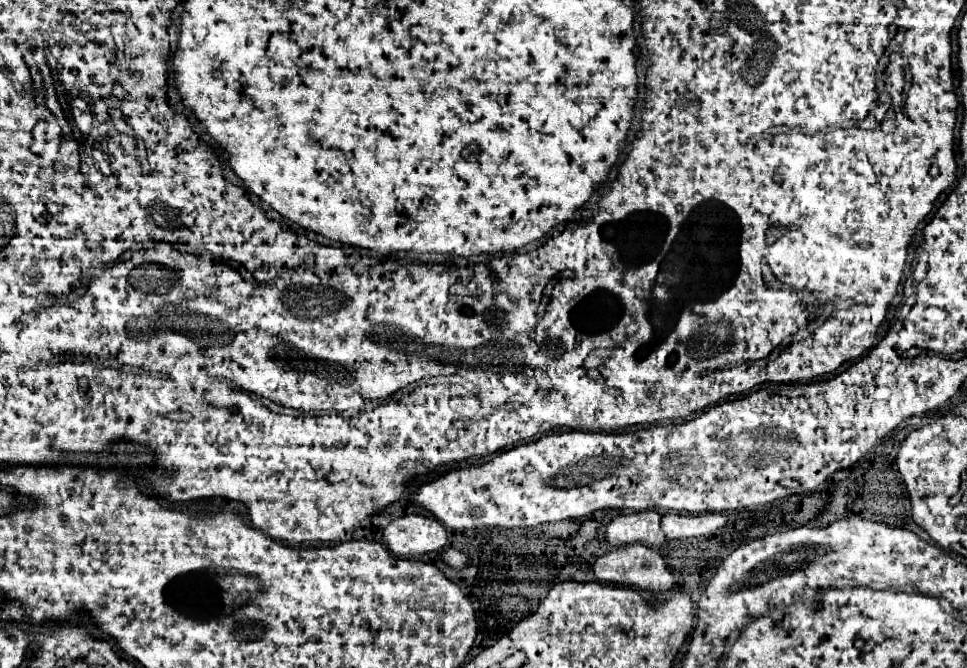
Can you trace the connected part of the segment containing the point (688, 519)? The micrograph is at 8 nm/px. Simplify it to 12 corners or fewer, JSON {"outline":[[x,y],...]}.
{"outline":[[666,514],[668,540],[706,536],[726,524],[724,514]]}

